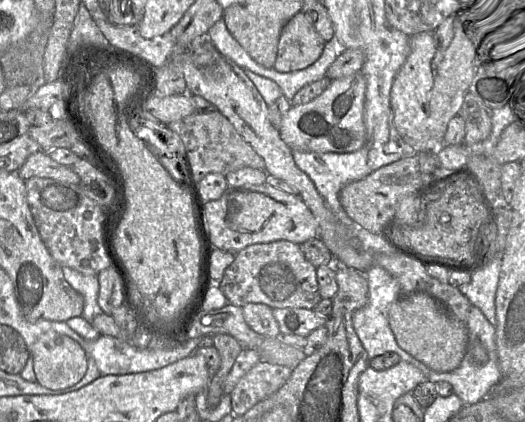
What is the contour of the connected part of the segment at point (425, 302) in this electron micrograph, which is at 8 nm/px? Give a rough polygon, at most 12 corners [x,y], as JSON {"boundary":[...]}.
{"boundary":[[426,293],[388,312],[399,347],[436,372],[467,353],[467,325]]}

